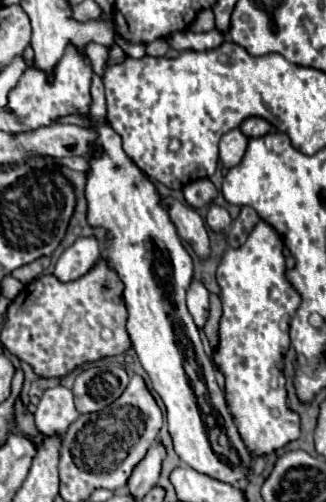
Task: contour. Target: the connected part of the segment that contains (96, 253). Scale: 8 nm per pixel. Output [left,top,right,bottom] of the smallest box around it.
[54,237,100,281]

